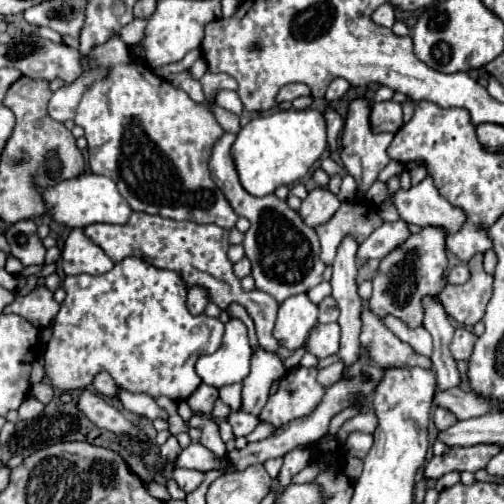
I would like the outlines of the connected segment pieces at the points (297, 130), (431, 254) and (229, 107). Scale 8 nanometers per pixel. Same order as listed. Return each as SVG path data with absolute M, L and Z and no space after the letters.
M316 109L304 111L272 111L260 117L254 117L242 131L236 135L232 145L232 155L236 161L236 169L240 175L242 187L256 195L264 197L274 193L280 185L290 185L302 179L308 169L320 159L326 151L326 119Z
M400 245L390 255L386 255L372 279L374 291L370 297L370 309L376 315L394 315L402 319L408 327L422 325L422 297L438 295L442 291L442 277L448 265L444 245Z
M222 91L222 95L220 95L220 99L216 101L222 109L226 109L226 111L230 111L230 113L234 113L234 115L242 115L242 103L240 103L240 99L238 99L238 95L236 95L236 91Z

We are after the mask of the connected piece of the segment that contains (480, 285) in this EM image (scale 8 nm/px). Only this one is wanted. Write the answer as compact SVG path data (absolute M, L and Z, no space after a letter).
M484 253L474 255L468 261L470 279L462 285L448 283L440 293L446 313L462 325L476 325L484 317L484 309L492 297L494 277L484 271L482 261Z

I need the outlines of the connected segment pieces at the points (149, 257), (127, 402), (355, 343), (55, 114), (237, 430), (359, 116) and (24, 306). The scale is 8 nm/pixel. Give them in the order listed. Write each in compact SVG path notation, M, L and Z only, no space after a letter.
M134 211L124 225L110 225L110 223L92 223L84 227L84 235L94 241L98 247L106 251L106 255L112 261L122 261L126 257L138 257L158 269L168 269L174 271L182 277L188 289L192 287L204 287L208 291L208 299L216 303L220 309L228 309L230 303L240 303L246 307L250 317L256 323L256 333L258 333L258 343L266 351L276 351L278 341L272 337L272 329L276 323L276 313L278 313L278 303L274 297L270 297L264 291L250 291L244 293L240 287L240 279L234 275L232 263L226 257L226 251L230 247L228 243L228 231L220 229L218 225L200 225L192 221L174 221L166 219L160 215L148 215Z
M120 389L120 395L118 399L122 401L122 405L128 409L128 411L134 411L138 415L144 415L148 419L156 419L156 417L164 417L166 419L166 411L160 409L156 405L156 401L150 397L150 395L144 395L144 393L126 393L124 389Z
M346 237L342 241L342 245L338 247L338 255L332 263L334 267L334 275L332 275L332 297L338 301L340 307L340 327L342 327L342 341L340 341L340 359L344 361L346 367L350 367L358 357L360 357L360 331L362 331L362 297L358 295L358 283L356 283L356 275L358 275L358 261L356 261L356 251L358 251L358 243L352 237Z
M86 73L86 77L82 77L82 81L74 81L74 85L60 87L48 103L48 115L60 123L74 119L78 101L82 97L82 89L86 89L86 85L90 85L90 81L94 81L94 77L102 77L102 73Z
M236 411L236 413L230 413L228 417L232 429L234 429L234 435L236 437L242 437L242 435L248 435L256 429L256 425L260 423L260 419L252 413L246 413L246 411Z
M356 97L350 101L344 131L342 131L342 141L340 141L342 165L356 179L358 191L362 191L362 193L366 193L366 189L378 179L378 173L388 165L390 157L388 157L386 149L394 139L394 133L374 133L372 131L370 109L372 109L372 105L366 97Z
M36 287L28 295L16 295L16 299L4 309L4 313L16 313L26 317L34 327L44 329L50 319L56 317L60 305L54 301L54 293L48 287Z

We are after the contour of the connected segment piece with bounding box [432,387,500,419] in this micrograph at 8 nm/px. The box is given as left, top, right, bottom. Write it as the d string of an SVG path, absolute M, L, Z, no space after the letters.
M458 387L446 389L446 391L436 391L434 393L434 403L432 409L444 407L456 415L456 419L470 419L470 417L480 417L492 409L500 409L500 403L496 401L486 401L474 393L464 393Z

